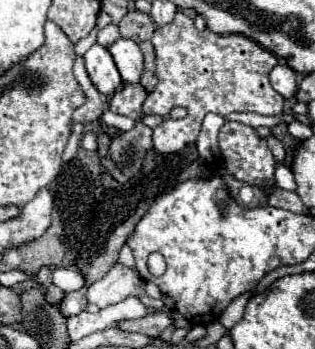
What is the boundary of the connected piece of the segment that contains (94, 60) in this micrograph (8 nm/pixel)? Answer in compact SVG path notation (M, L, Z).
M98 42L92 44L92 48L88 48L88 52L84 54L84 62L86 62L88 76L92 84L100 90L100 94L110 96L116 90L120 90L122 86L120 72L116 70L112 54L104 46L100 46Z

